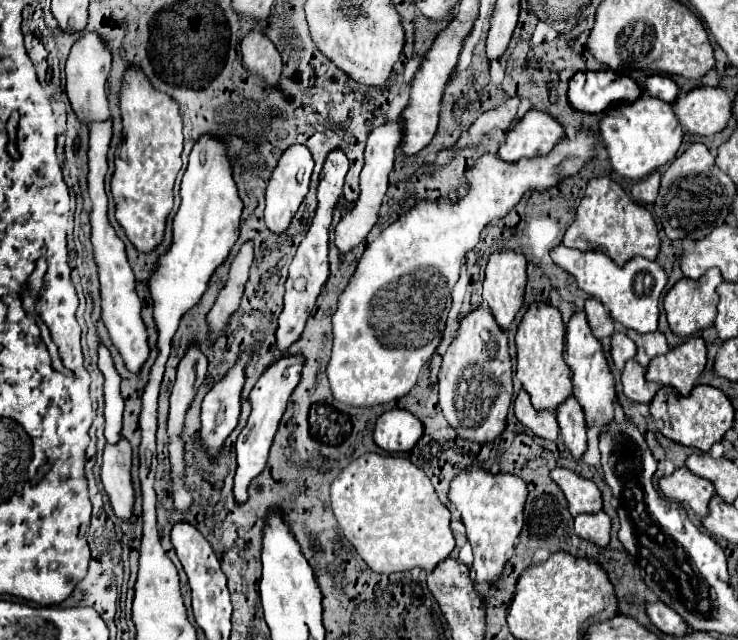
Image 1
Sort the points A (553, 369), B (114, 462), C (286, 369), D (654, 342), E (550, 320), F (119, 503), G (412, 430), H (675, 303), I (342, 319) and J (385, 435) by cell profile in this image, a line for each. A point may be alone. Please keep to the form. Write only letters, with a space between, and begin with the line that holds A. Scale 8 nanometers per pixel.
A E
B F
C
D
G J
H
I

